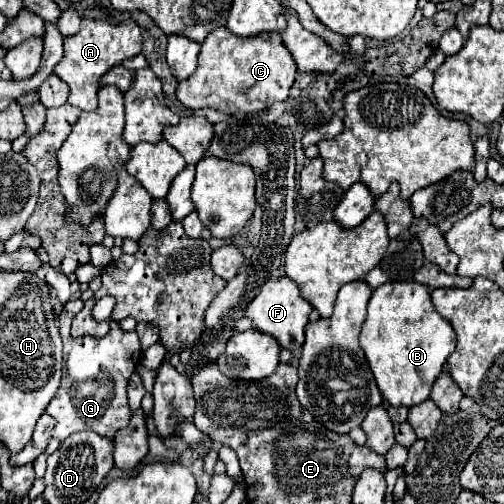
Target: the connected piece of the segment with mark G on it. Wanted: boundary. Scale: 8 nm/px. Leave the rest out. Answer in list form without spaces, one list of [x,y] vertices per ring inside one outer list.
[[[75,299],[65,303],[59,315],[59,331],[63,339],[63,379],[57,395],[51,399],[47,413],[57,419],[53,437],[63,441],[77,431],[95,431],[103,437],[115,437],[115,433],[129,425],[131,407],[127,401],[127,381],[135,373],[141,359],[141,343],[135,331],[123,331],[117,323],[111,325],[107,337],[79,337],[73,339],[69,329],[73,317],[83,309],[83,301]]]

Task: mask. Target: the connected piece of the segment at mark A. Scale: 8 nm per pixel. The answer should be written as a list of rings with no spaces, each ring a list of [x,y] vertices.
[[[81,19],[81,31],[65,39],[65,55],[53,69],[53,73],[59,75],[71,89],[69,103],[83,111],[93,111],[97,107],[99,77],[107,73],[107,69],[119,65],[123,59],[139,55],[141,41],[143,41],[141,29],[135,21],[123,21],[119,25],[111,25],[101,19]]]

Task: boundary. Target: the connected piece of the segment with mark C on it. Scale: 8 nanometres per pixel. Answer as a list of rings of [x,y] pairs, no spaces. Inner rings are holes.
[[[227,27],[207,35],[201,45],[199,65],[191,77],[179,81],[177,99],[187,109],[215,109],[225,115],[261,113],[275,101],[285,101],[295,81],[297,69],[291,53],[283,49],[279,33],[259,33],[255,37],[237,37]],[[225,55],[225,57],[223,57]],[[223,57],[223,59],[221,59]]]

